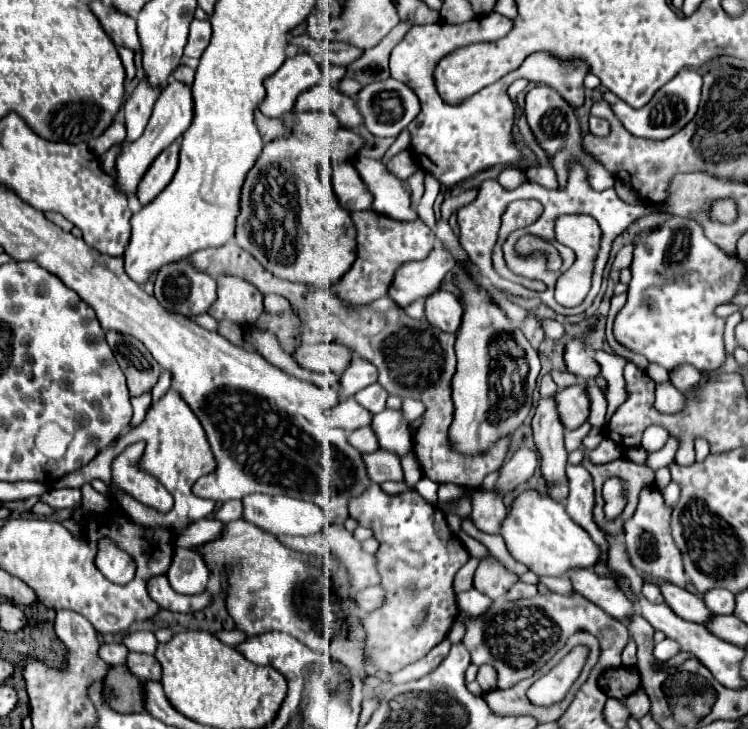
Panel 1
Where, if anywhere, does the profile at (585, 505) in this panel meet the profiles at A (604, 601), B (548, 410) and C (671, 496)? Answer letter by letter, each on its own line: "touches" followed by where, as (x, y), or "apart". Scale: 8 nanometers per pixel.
A: touches (615, 582)
B: touches (568, 483)
C: apart

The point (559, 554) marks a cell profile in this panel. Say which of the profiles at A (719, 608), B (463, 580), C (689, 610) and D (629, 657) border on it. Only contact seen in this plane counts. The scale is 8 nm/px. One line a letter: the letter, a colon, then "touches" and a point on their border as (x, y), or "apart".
A: apart
B: apart
C: apart
D: apart

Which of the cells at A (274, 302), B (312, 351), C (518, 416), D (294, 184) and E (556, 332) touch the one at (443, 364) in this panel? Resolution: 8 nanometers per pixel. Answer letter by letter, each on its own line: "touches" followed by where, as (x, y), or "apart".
A: touches (281, 296)
B: touches (347, 348)
C: touches (452, 412)
D: touches (273, 274)
E: apart

